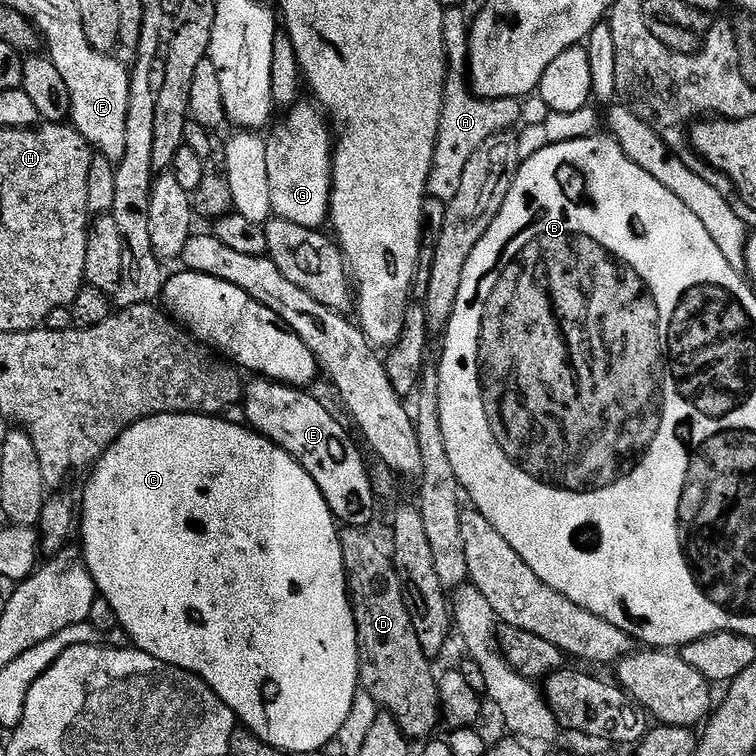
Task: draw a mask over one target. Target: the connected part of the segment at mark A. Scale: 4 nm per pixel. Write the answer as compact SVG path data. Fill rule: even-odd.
M463 7L445 8L442 30L444 31L444 45L448 55L448 77L444 83L442 118L438 122L434 162L430 166L428 196L447 205L461 188L461 179L462 174L465 173L466 162L469 162L474 152L491 135L515 129L521 123L521 101L517 98L483 100L480 96L473 94L469 81L466 79L469 66L468 33L470 22L466 18Z

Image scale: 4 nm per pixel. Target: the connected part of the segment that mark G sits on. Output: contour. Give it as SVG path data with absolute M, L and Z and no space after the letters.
M307 103L293 104L283 113L284 121L271 129L272 137L269 135L266 140L266 174L270 174L273 213L286 222L320 230L330 220L334 136L321 109L315 103Z

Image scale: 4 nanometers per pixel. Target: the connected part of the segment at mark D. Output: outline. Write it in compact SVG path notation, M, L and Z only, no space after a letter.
M344 526L339 534L360 651L359 687L398 722L405 736L423 741L442 724L440 685L437 673L432 673L433 661L422 650L418 634L414 634L400 575L392 565L391 555L385 549L383 552L365 529Z

